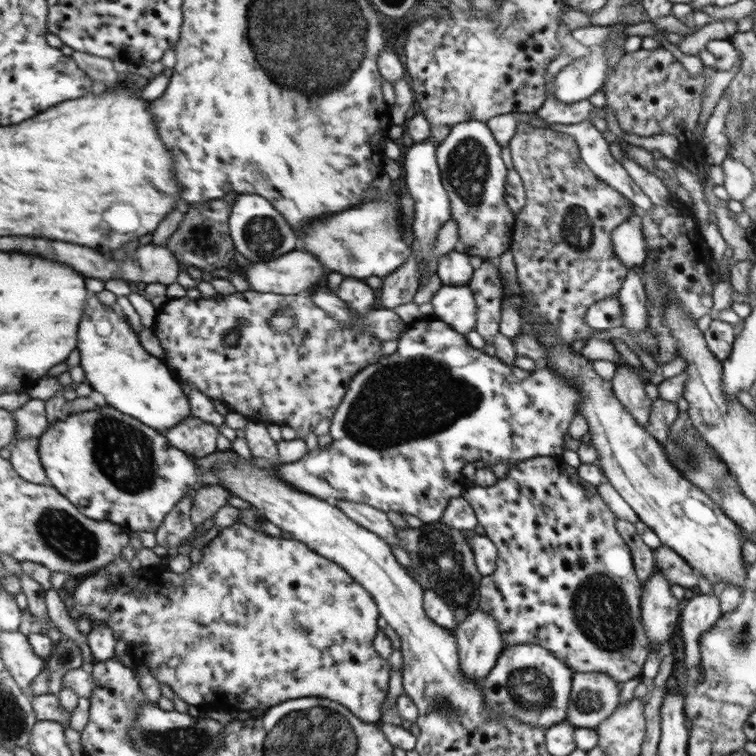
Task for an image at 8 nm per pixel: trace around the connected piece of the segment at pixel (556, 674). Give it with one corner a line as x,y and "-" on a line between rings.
538,643
508,645
498,664
483,680
484,703
490,713
514,717
528,725
551,728
568,718
575,672
563,660

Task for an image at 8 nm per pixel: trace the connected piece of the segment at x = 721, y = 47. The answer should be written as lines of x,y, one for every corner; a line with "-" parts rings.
709,40
702,45
698,56
703,66
714,67
717,71
727,71
736,65
738,70
742,68
742,58
739,54
730,40

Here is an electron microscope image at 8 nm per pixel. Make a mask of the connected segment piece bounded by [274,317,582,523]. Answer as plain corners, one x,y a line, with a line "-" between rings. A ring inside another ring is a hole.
439,318
421,319
402,334
398,340
398,350
394,354
384,356
378,362
366,366
352,377
352,384
347,397
339,406
338,413
332,420
333,425
330,433
333,437
332,444
329,447
319,445
318,449
310,451
302,460
275,466
274,471
280,477
284,477
286,481
294,483
296,487
323,499
350,500
350,502
368,504
368,506
373,506
385,513
392,510
392,512
412,514
412,516
418,516
424,523
433,523
443,518
452,498
463,496
462,492
466,488
466,482
462,476
462,468
466,462
483,460
489,462
490,466
498,462
507,462
512,467
520,460
543,456
562,456
562,448
560,448
562,438
564,438
568,424
572,420
572,410
574,410
574,414
578,414
580,401
582,401
582,394
568,382
568,378
554,374
547,365
538,365
533,371
522,370
516,366
510,368
496,356
488,356
485,352
472,348
463,334

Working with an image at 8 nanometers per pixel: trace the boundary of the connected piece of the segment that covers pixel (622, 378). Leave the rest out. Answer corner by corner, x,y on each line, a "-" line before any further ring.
617,366
614,378
611,380
614,386
614,394
620,398
620,402
624,404
633,418
646,427
648,425
648,416
651,416
650,400
644,392
644,384
638,380
638,376
629,366

